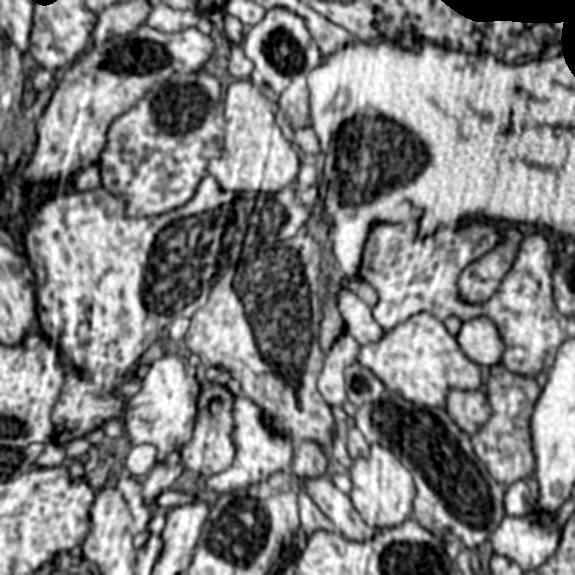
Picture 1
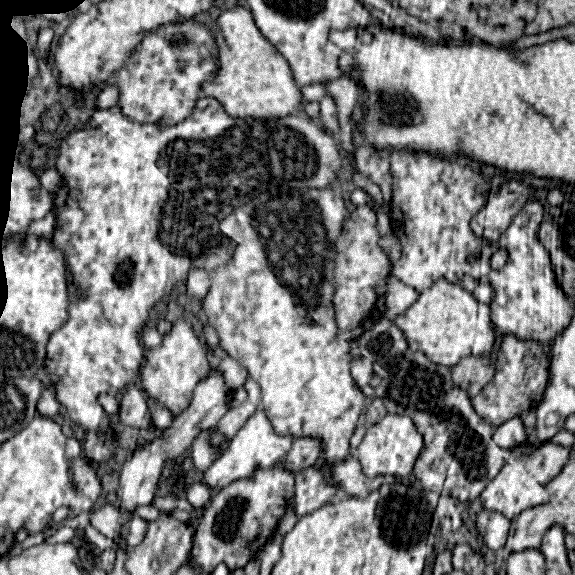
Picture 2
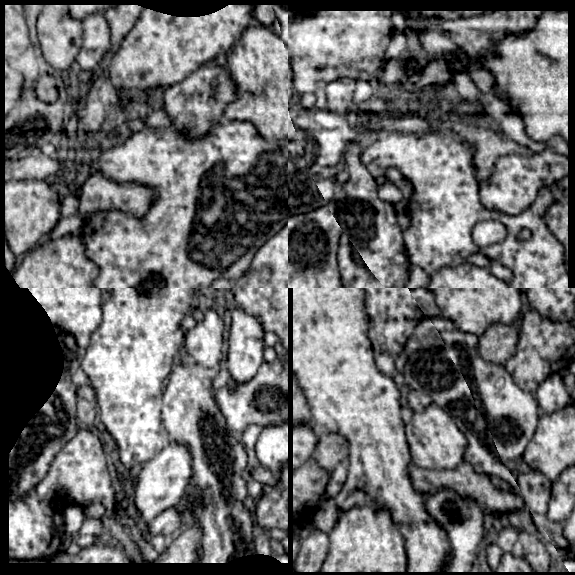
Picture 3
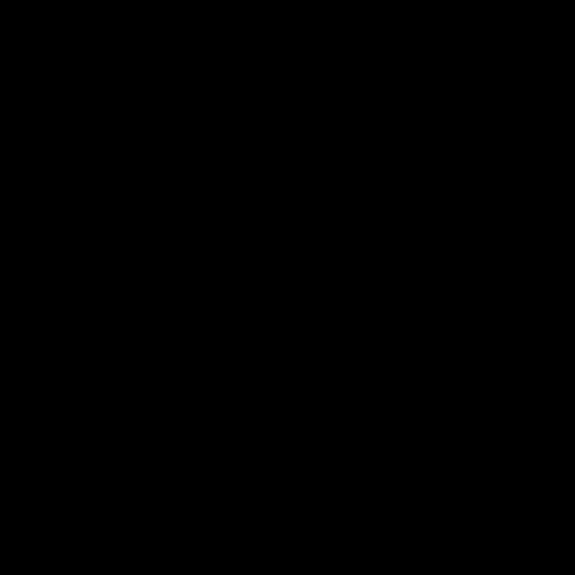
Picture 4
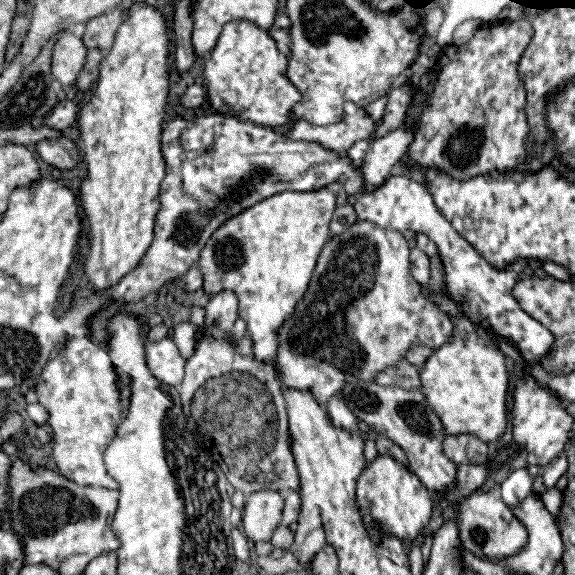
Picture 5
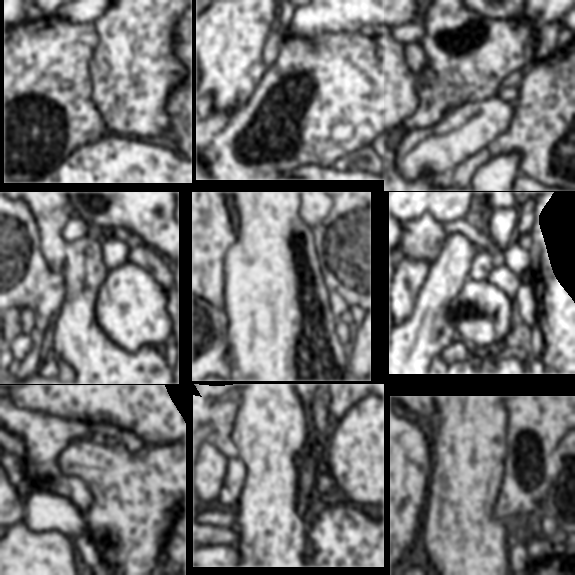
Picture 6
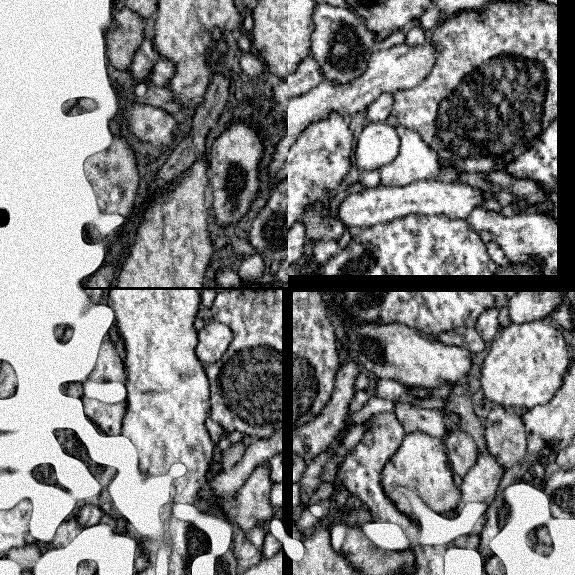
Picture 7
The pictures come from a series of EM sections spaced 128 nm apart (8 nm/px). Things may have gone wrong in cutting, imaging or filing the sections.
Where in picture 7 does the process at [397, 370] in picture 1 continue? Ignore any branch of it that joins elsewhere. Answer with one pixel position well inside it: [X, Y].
[524, 367]

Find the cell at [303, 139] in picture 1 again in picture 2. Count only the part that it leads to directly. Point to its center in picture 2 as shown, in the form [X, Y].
[344, 93]

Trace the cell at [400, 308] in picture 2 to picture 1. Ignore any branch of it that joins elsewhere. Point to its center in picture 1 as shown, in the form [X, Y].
[359, 322]

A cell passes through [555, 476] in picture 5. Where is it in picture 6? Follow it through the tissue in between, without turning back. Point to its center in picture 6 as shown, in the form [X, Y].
[527, 219]

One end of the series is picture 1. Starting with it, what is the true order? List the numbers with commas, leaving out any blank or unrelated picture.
1, 2, 3, 5, 6, 7

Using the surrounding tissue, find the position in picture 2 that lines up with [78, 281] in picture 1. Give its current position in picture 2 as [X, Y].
[95, 209]

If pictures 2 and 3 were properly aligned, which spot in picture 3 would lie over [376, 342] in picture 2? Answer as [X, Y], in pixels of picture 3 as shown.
[419, 338]

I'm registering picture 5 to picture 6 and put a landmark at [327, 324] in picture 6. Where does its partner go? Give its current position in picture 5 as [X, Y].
[216, 512]

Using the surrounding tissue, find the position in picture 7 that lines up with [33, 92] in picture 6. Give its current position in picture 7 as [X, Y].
[509, 65]

